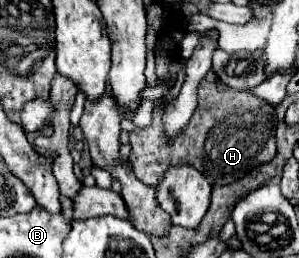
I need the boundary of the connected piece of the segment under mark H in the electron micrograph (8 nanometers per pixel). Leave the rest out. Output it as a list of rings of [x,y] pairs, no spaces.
[[[211,69],[207,79],[201,81],[199,87],[199,105],[193,113],[193,121],[189,121],[185,133],[177,137],[177,141],[165,141],[161,137],[161,109],[167,105],[161,103],[153,113],[153,123],[145,129],[131,131],[131,155],[129,161],[137,177],[149,185],[159,185],[169,167],[191,165],[197,171],[205,173],[211,185],[231,185],[237,179],[245,177],[249,171],[269,163],[277,153],[277,113],[275,107],[269,105],[261,97],[253,97],[247,91],[235,89],[219,89],[219,77]]]

